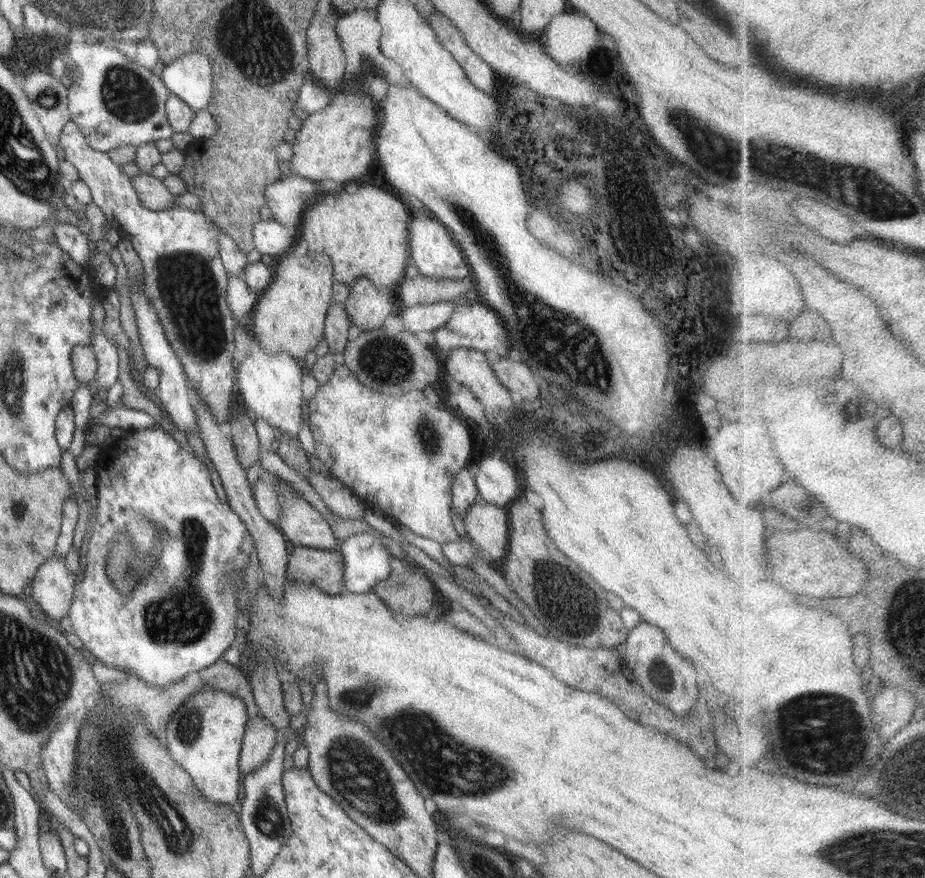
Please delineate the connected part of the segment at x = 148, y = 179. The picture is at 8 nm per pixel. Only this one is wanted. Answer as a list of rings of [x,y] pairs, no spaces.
[[[140,174],[131,178],[132,186],[138,191],[138,199],[150,210],[164,211],[174,207],[174,194],[168,191],[163,178],[151,174]]]

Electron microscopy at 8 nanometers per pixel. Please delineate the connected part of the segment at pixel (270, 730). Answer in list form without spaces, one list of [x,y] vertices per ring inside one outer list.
[[[260,715],[256,720],[249,719],[245,730],[239,754],[239,769],[247,775],[260,769],[270,759],[279,731]]]

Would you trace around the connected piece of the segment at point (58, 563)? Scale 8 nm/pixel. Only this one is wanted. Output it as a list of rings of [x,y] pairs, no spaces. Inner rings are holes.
[[[65,556],[51,557],[44,562],[32,579],[31,596],[46,613],[50,623],[58,624],[68,616],[78,575],[66,568]]]

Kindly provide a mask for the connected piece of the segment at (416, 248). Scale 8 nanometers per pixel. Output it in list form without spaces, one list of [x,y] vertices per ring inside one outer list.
[[[434,217],[414,218],[409,224],[410,263],[416,265],[420,274],[437,279],[462,280],[472,277],[471,268],[465,254],[455,242],[452,232],[448,231]]]

